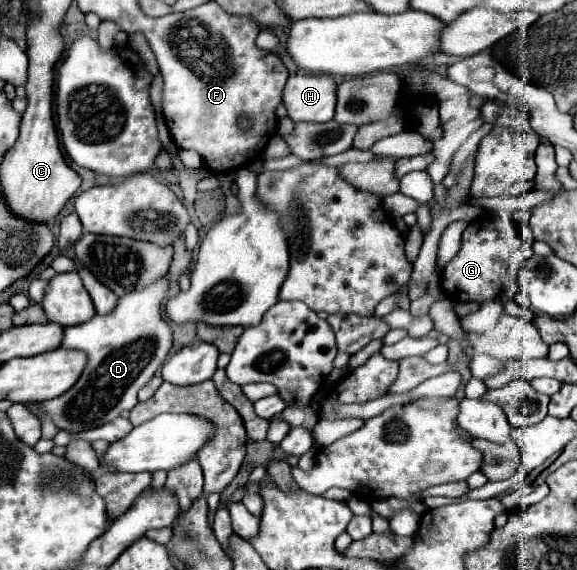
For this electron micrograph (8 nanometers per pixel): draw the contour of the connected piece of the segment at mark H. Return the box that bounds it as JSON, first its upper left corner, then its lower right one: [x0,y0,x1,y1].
[283,75,337,123]

